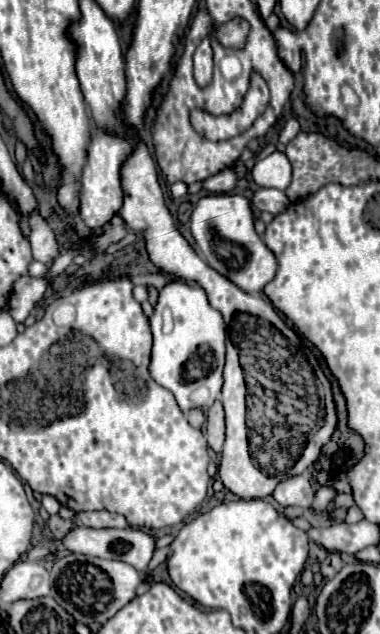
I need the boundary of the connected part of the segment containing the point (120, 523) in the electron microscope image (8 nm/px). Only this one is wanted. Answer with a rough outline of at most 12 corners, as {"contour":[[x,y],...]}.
{"contour":[[107,510],[79,512],[77,522],[89,528],[127,528],[121,514]]}

